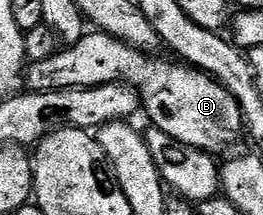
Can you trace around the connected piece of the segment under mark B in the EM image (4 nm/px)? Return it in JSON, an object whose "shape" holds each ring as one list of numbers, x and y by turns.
{"shape":[[88,32,82,40,78,40,73,46,64,46,63,48,57,49,54,56,50,56,46,60,41,62,33,62,25,69,24,76,22,79,23,85,32,92,43,92,45,90,81,90,82,88,90,88,91,86,106,86,109,84,120,84,124,83,133,88,138,88,139,97,142,99,142,110,148,113,148,118,152,121,151,125,157,130,166,132,166,136,170,136,174,140,178,140,182,144,186,144,190,148,198,148,199,150,205,151,213,156,219,155,220,146,228,146,231,142,236,142,240,138,240,133,243,135,246,130,246,123,244,119,243,110,240,107,239,100,230,93,223,86,221,82,217,82,208,73,201,73,193,66,187,64,181,64,179,61,172,60,174,62,167,62,164,58,156,58,160,56,153,56,151,53,145,53,143,50,138,50,132,46,128,46,120,39,112,38,108,34,101,32]]}

